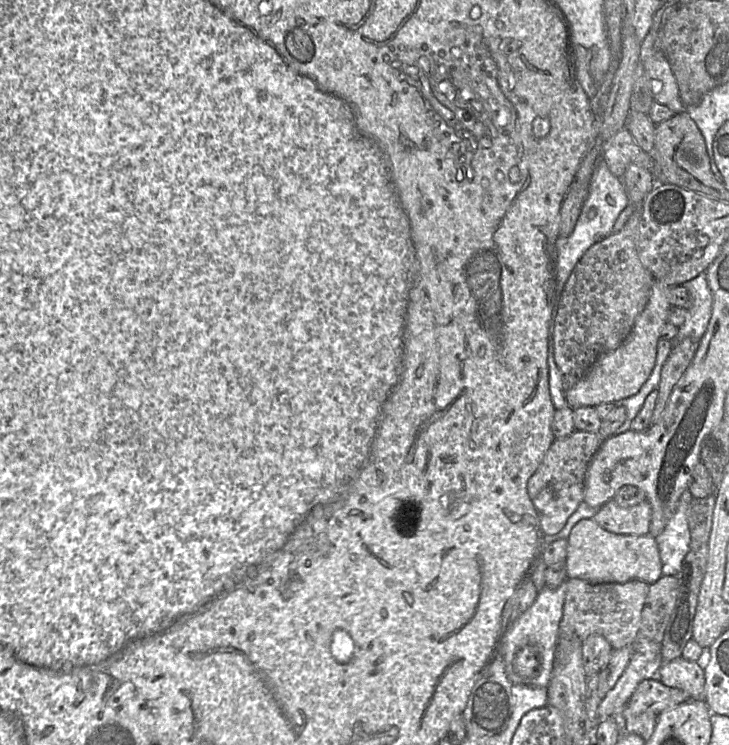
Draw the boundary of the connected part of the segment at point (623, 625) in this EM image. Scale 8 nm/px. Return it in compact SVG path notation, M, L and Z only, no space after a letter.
M579 578L566 579L566 594L563 606L563 615L559 623L558 639L554 661L556 664L565 664L572 651L574 642L569 639L578 638L583 641L592 634L600 634L610 643L613 649L631 646L638 634L642 610L646 602L650 585L641 580L631 580L625 583L591 584Z

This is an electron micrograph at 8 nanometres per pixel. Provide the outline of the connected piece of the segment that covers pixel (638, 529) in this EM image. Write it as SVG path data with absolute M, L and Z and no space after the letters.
M611 499L598 510L592 520L614 534L643 536L649 534L651 513L651 505L646 499L628 508L620 507Z

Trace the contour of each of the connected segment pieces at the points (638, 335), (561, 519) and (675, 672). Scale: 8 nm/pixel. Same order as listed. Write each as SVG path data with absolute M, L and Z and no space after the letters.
M654 281L649 300L637 316L634 326L624 342L614 351L597 358L588 372L565 392L567 404L575 409L583 406L596 407L602 403L615 403L636 394L649 378L657 355L660 332L667 323L669 310L669 286Z
M575 430L569 436L557 438L546 452L543 461L529 478L529 497L539 515L545 535L555 535L565 526L568 518L584 502L585 475L589 463L606 438L597 433Z
M679 657L662 663L657 675L664 685L686 692L690 700L704 700L704 669L697 662Z

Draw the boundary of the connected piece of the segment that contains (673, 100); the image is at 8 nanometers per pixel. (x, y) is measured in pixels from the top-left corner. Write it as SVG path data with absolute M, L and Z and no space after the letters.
M662 51L654 53L644 61L653 98L669 107L675 114L685 111L679 88L671 66Z

